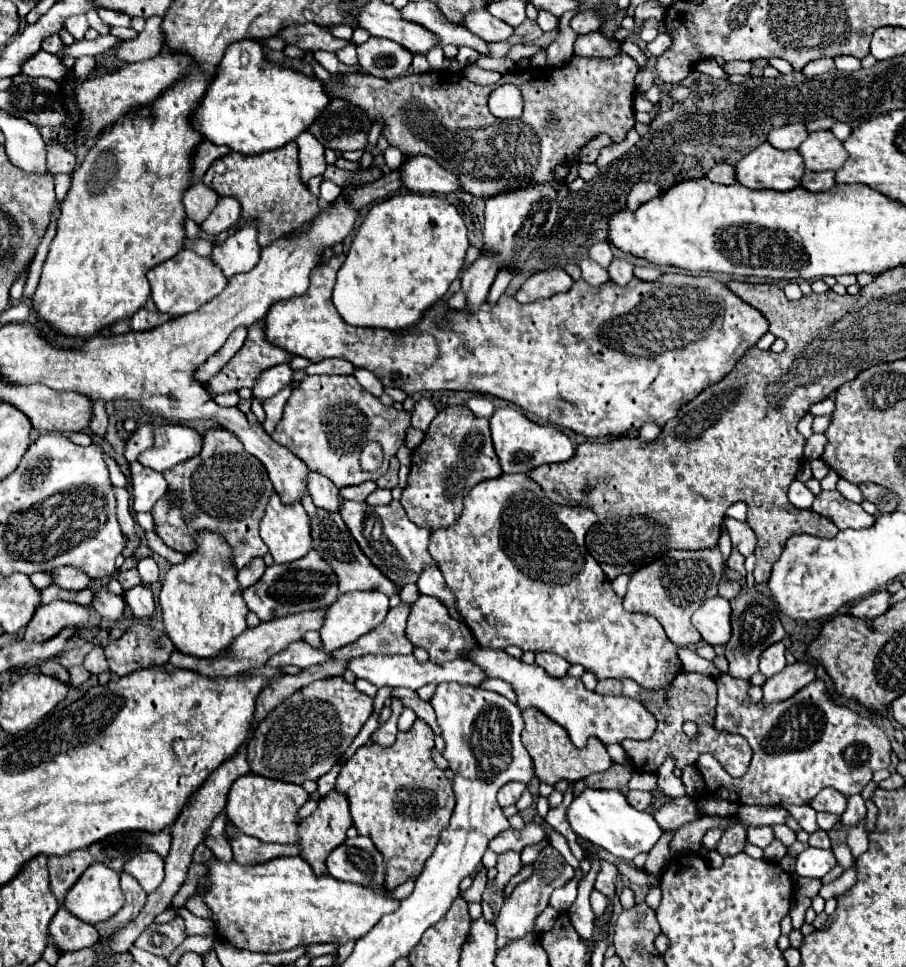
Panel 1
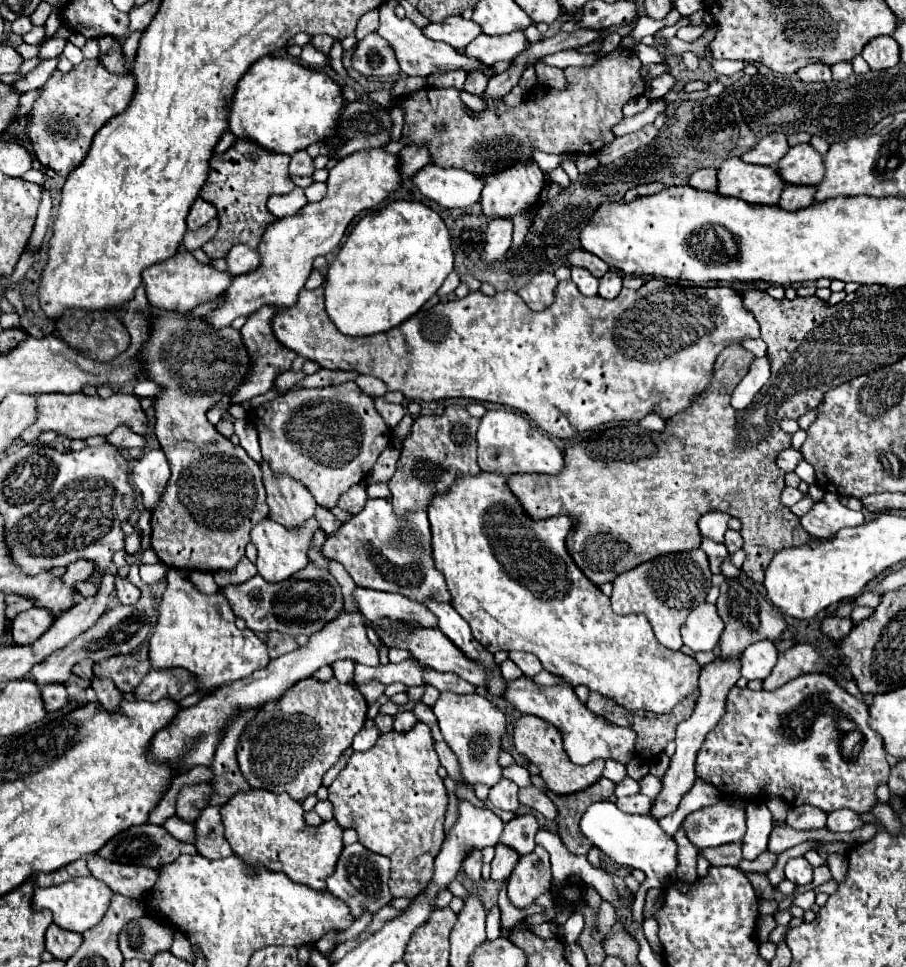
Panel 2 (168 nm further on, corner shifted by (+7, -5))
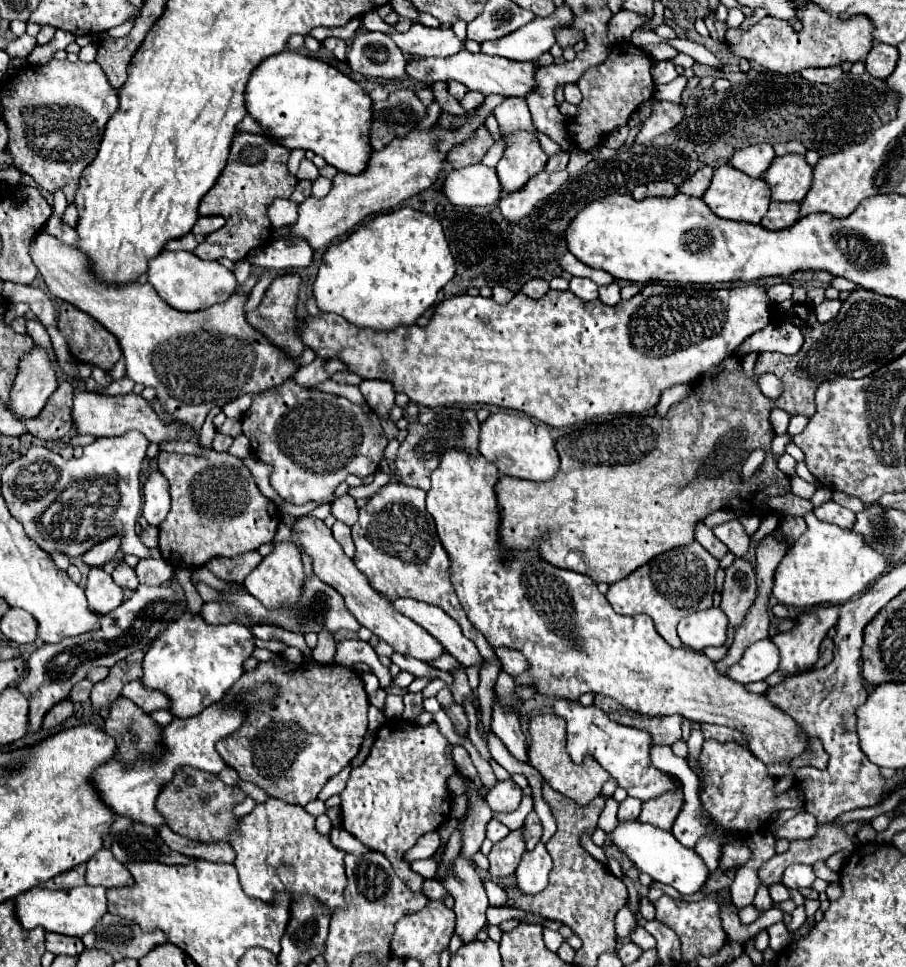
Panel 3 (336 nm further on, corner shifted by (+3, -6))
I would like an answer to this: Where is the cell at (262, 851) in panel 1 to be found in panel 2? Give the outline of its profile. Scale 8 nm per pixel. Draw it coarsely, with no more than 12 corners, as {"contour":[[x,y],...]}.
{"contour":[[220,806],[196,822],[196,850],[206,858],[232,854],[222,836]]}

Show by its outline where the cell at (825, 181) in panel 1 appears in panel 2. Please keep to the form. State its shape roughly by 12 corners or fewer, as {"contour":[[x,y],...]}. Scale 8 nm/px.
{"contour":[[784,186],[778,206],[802,210],[814,202],[814,186]]}

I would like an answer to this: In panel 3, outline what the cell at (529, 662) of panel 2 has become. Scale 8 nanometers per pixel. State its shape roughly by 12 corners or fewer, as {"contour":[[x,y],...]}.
{"contour":[[506,647],[494,649],[502,669],[510,675],[522,675],[530,663],[520,651]]}

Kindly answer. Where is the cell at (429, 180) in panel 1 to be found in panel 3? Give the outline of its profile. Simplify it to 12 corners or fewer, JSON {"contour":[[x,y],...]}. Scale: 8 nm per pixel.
{"contour":[[482,163],[450,171],[442,193],[456,207],[500,199],[496,171]]}

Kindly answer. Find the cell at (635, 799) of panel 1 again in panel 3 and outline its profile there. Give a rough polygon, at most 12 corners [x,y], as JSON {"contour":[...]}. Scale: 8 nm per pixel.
{"contour":[[626,797],[620,803],[618,819],[636,819],[642,811],[642,801]]}

